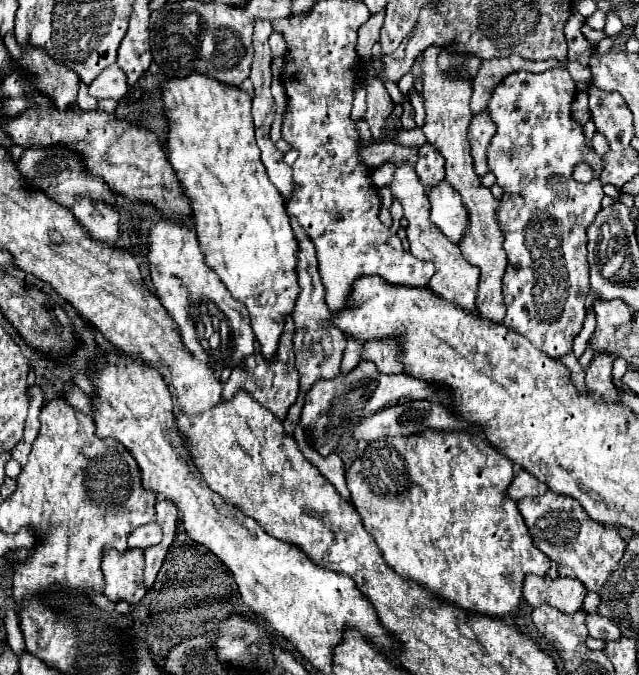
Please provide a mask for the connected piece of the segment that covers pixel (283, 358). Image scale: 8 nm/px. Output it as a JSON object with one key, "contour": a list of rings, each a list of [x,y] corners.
{"contour":[[[288,316],[286,318],[286,326],[284,326],[284,334],[280,338],[280,346],[278,346],[278,354],[274,360],[264,360],[260,352],[254,352],[250,358],[246,358],[246,362],[242,364],[242,368],[232,370],[228,382],[224,384],[224,392],[222,392],[222,400],[232,400],[234,394],[238,390],[246,390],[256,402],[260,402],[262,406],[266,406],[266,410],[270,410],[278,420],[284,420],[288,414],[288,408],[296,402],[298,396],[298,372],[294,368],[294,352],[292,352],[292,332],[294,332],[294,322]]]}

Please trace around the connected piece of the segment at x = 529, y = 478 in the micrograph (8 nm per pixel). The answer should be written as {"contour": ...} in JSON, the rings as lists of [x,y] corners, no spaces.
{"contour":[[[520,470],[520,472],[514,476],[514,480],[512,480],[510,488],[508,488],[508,496],[510,496],[514,502],[518,502],[518,500],[522,500],[522,498],[526,498],[526,496],[540,496],[540,494],[544,494],[546,490],[548,490],[548,486],[546,486],[544,482],[540,482],[534,474],[530,474],[528,470]]]}

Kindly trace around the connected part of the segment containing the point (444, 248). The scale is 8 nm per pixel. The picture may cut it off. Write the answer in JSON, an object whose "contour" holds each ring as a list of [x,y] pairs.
{"contour":[[[402,162],[396,166],[396,172],[394,172],[394,180],[388,184],[390,192],[398,198],[398,202],[404,206],[404,218],[408,220],[408,242],[410,242],[410,252],[420,258],[420,260],[432,260],[434,266],[436,266],[436,274],[432,276],[430,280],[430,286],[432,290],[460,306],[460,308],[466,308],[470,312],[476,310],[474,302],[476,302],[476,290],[478,290],[478,276],[480,276],[480,270],[476,266],[472,266],[470,262],[466,262],[460,254],[460,248],[454,246],[454,242],[450,242],[440,230],[438,226],[432,224],[430,220],[430,200],[426,198],[426,190],[424,186],[418,182],[418,176],[414,174],[414,166],[410,162]]]}

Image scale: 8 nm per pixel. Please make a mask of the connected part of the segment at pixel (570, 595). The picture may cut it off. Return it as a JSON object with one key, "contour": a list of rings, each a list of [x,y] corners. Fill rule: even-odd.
{"contour":[[[526,576],[524,588],[522,588],[524,600],[532,606],[538,608],[542,604],[548,604],[564,614],[574,614],[582,610],[584,598],[588,594],[586,586],[582,582],[572,580],[572,578],[540,578],[540,576]]]}

